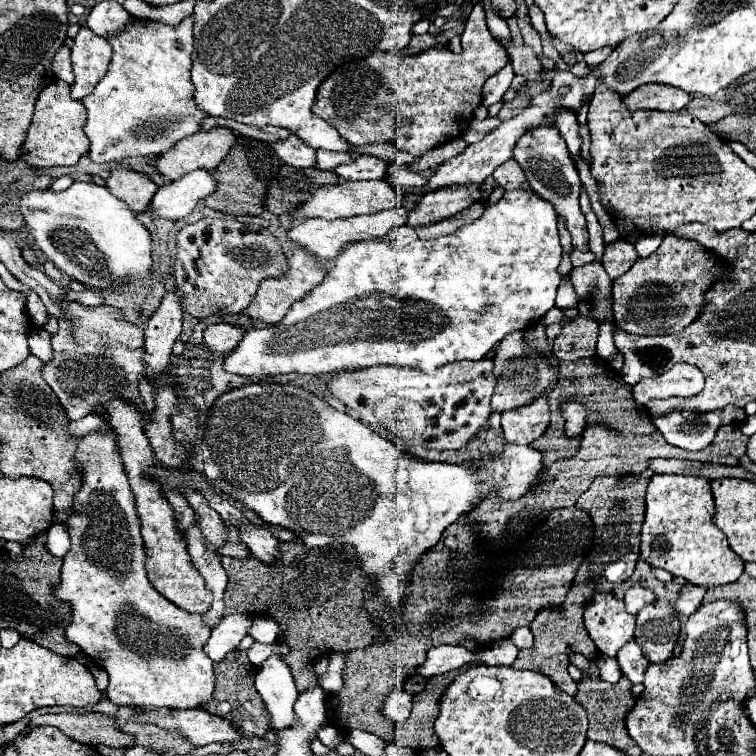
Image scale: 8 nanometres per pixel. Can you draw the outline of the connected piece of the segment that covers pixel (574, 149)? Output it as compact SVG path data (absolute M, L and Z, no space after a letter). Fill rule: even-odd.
M562 111L556 115L556 129L564 137L570 155L580 155L580 135L578 135L578 121L572 111Z

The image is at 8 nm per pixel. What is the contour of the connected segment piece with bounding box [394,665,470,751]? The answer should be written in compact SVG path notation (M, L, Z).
M466 665L458 671L450 671L446 675L428 679L426 689L414 695L414 707L412 707L410 717L404 723L396 725L396 739L394 739L396 745L412 747L416 751L438 745L438 737L432 729L434 719L438 717L438 699L444 693L444 689L448 687L446 683L452 681L460 671L464 671L468 667L470 665Z

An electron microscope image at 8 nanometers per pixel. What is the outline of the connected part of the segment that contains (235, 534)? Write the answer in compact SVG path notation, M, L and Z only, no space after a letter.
M230 527L228 543L224 547L220 547L218 553L228 555L228 557L236 557L236 559L248 559L250 557L250 549L244 545L244 541L240 541L240 531L236 527Z

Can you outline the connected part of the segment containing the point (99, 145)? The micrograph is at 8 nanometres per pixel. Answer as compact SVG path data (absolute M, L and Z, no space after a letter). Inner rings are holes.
M132 17L116 35L108 37L114 49L104 79L82 103L88 111L84 133L90 139L90 159L94 163L124 157L158 157L174 143L194 135L208 117L196 109L194 85L190 79L194 55L194 17L180 25L160 25Z

